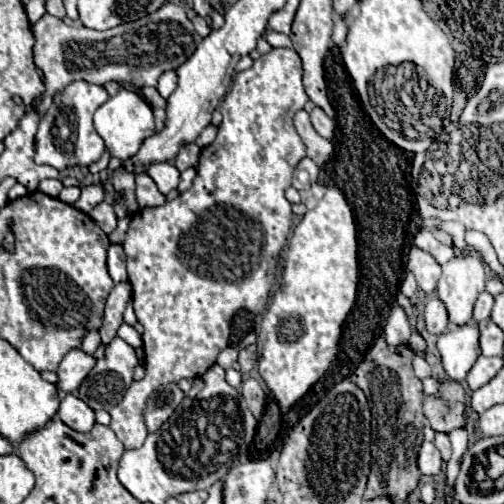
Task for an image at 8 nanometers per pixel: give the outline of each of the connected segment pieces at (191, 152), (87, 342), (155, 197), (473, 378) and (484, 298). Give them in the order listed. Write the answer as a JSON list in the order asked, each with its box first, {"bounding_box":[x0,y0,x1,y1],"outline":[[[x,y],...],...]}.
[{"bounding_box":[175,143,201,171],"outline":[[[191,143],[191,145],[183,147],[183,149],[181,149],[181,153],[175,157],[175,167],[177,167],[179,171],[185,171],[187,167],[193,167],[193,165],[197,165],[199,151],[201,151],[201,149],[199,149],[195,143]]]},{"bounding_box":[81,331,101,353],"outline":[[[89,331],[87,333],[87,337],[83,339],[83,345],[81,345],[81,351],[85,351],[85,353],[95,353],[97,351],[97,347],[101,345],[101,337],[99,337],[99,333],[97,331]]]},{"bounding_box":[135,175,165,207],"outline":[[[137,175],[135,181],[137,181],[135,193],[139,207],[159,207],[165,203],[165,195],[159,193],[155,181],[149,175]]]},{"bounding_box":[467,357,503,391],"outline":[[[479,357],[475,361],[475,365],[471,367],[469,375],[467,375],[467,385],[471,391],[483,387],[485,383],[489,383],[497,373],[499,369],[503,367],[503,359],[501,357]]]},{"bounding_box":[473,291,493,323],"outline":[[[483,291],[483,293],[479,295],[479,299],[477,299],[477,303],[475,303],[473,319],[475,319],[477,323],[487,321],[487,319],[491,317],[491,309],[493,309],[493,297],[491,297],[487,291]]]}]

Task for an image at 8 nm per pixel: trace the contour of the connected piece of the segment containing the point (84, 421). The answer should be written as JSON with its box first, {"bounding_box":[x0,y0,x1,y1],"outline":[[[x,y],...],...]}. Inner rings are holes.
{"bounding_box":[57,393,95,433],"outline":[[[71,393],[61,399],[61,407],[59,407],[57,415],[65,425],[69,425],[71,429],[81,431],[81,433],[91,431],[91,427],[95,425],[93,409],[87,403],[83,403],[77,395],[71,395]]]}

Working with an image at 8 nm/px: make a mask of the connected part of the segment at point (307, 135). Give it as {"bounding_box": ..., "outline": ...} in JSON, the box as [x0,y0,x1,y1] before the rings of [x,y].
{"bounding_box":[293,109,333,165],"outline":[[[305,109],[295,113],[293,123],[295,123],[295,129],[297,129],[299,137],[303,139],[305,147],[307,147],[307,157],[311,161],[315,161],[317,165],[323,165],[331,157],[331,153],[333,153],[331,141],[327,141],[321,135],[317,135],[317,131],[313,129],[313,125],[309,121],[309,113]]]}

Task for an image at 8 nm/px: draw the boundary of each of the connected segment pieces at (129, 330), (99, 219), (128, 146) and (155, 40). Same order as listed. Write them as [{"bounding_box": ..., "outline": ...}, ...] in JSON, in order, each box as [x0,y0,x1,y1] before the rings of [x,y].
[{"bounding_box":[117,323,143,349],"outline":[[[127,323],[121,325],[121,329],[117,331],[117,335],[119,335],[123,341],[127,341],[131,347],[135,347],[135,349],[141,349],[141,347],[143,347],[141,335],[139,335],[131,325],[127,325]]]},{"bounding_box":[89,203,117,235],"outline":[[[99,203],[89,215],[91,215],[91,219],[93,219],[107,235],[111,235],[111,233],[115,231],[115,227],[117,227],[117,215],[115,215],[115,211],[113,211],[113,207],[111,207],[109,203]]]},{"bounding_box":[95,89,155,159],"outline":[[[121,89],[115,97],[111,97],[107,103],[103,103],[97,109],[97,113],[95,113],[95,131],[105,141],[105,147],[111,153],[111,157],[129,159],[139,151],[143,139],[153,135],[153,131],[155,131],[151,107],[139,93],[131,93],[131,91]]]},{"bounding_box":[31,3,197,113],"outline":[[[165,3],[147,17],[111,27],[107,31],[95,31],[83,25],[67,27],[61,19],[51,15],[43,15],[43,19],[39,19],[31,29],[35,35],[35,65],[43,71],[43,81],[47,87],[47,95],[39,105],[41,113],[47,111],[57,91],[77,79],[97,85],[107,81],[127,81],[139,89],[155,87],[157,79],[165,71],[173,71],[183,65],[183,61],[187,61],[197,47],[193,23],[189,21],[185,9],[175,3]]]}]

